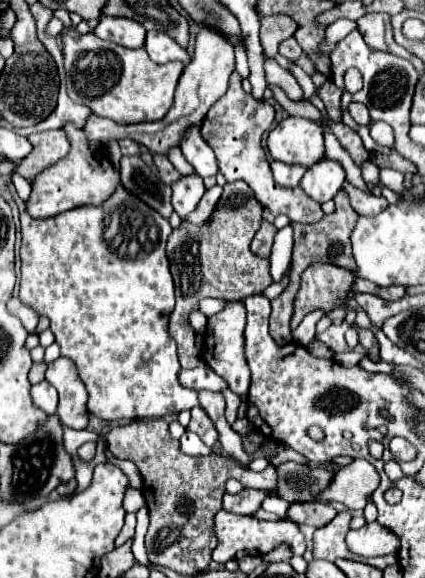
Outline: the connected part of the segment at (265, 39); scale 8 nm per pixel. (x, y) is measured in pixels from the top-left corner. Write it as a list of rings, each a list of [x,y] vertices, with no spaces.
[[[263,16],[261,18],[261,46],[263,52],[271,56],[277,54],[277,46],[293,36],[297,30],[297,24],[289,16]]]

